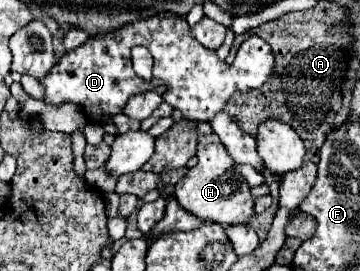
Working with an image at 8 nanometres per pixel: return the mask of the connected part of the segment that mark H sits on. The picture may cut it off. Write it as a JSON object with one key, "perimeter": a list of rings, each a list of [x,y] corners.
{"perimeter":[[[197,122],[199,130],[199,146],[197,158],[199,162],[185,174],[183,184],[177,182],[175,196],[177,202],[191,214],[199,218],[209,218],[219,224],[245,224],[253,216],[253,196],[249,192],[247,182],[233,172],[235,160],[229,156],[225,146],[219,142],[217,134],[213,134],[207,122]]]}

